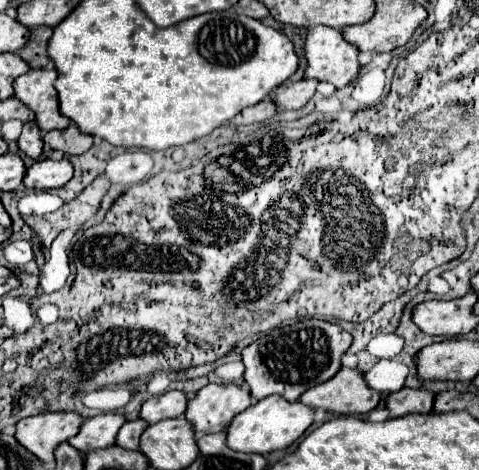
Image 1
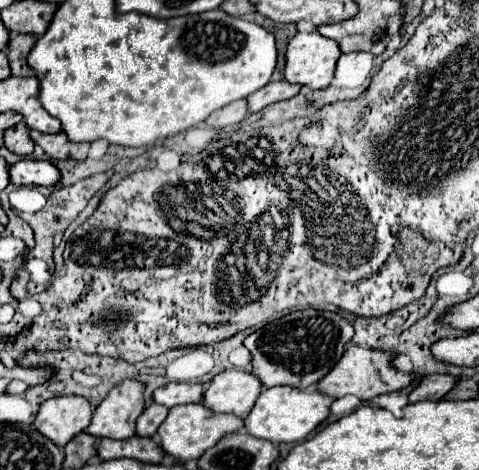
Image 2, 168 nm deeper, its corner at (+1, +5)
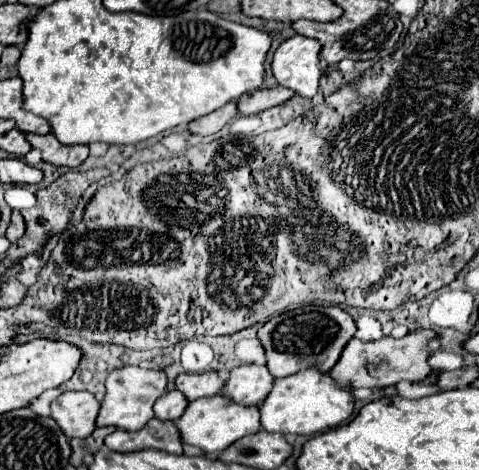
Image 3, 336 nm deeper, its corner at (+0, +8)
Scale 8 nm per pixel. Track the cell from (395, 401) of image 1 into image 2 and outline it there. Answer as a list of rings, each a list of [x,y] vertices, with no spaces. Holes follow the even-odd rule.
[[[427,375],[423,377],[417,387],[407,395],[409,403],[417,401],[439,401],[443,395],[447,395],[453,389],[453,383],[457,379],[451,375]]]

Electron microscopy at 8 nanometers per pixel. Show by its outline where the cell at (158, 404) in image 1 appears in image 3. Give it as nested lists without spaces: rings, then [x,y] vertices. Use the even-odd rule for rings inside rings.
[[[208,370],[202,374],[180,374],[176,378],[176,388],[186,394],[188,400],[196,400],[202,396],[214,396],[222,390],[224,378],[216,370]]]

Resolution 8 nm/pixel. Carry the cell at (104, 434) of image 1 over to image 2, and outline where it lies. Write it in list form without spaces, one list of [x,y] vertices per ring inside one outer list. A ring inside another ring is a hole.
[[[127,379],[109,393],[93,411],[91,425],[85,433],[99,439],[129,439],[135,435],[135,419],[143,411],[143,385]]]

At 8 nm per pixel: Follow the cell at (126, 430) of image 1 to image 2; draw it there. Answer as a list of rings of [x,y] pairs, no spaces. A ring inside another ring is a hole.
[[[157,403],[149,405],[147,409],[151,409],[151,407],[153,407],[153,411],[143,411],[143,413],[137,417],[135,435],[139,435],[139,437],[153,437],[155,431],[157,431],[157,427],[163,423],[165,415],[169,413],[167,407],[161,407],[161,405],[157,405]]]

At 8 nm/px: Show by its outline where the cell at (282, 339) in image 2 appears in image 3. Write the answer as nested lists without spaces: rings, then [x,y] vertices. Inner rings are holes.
[[[304,306],[298,310],[290,310],[268,320],[260,330],[258,338],[266,348],[268,368],[274,378],[284,378],[296,374],[304,368],[318,368],[330,372],[338,362],[344,346],[356,334],[356,324],[348,312],[336,306]]]

